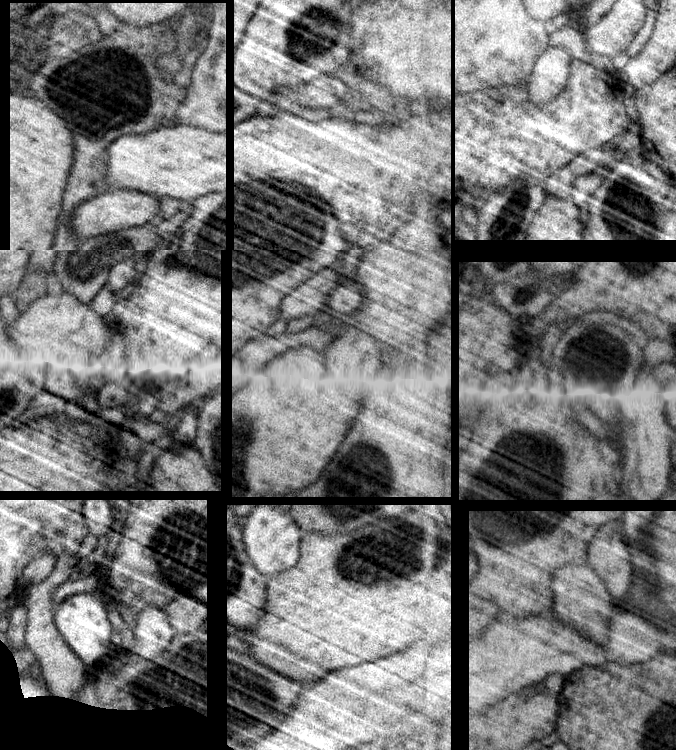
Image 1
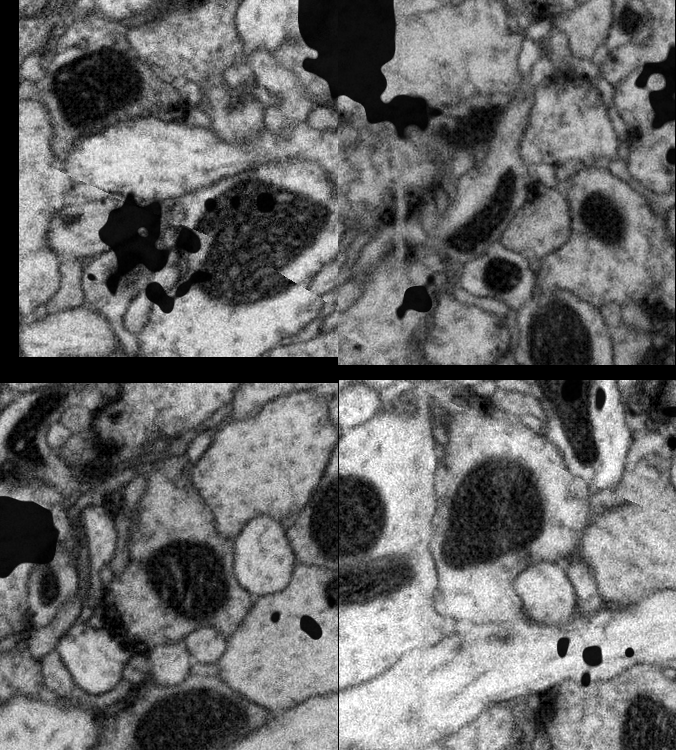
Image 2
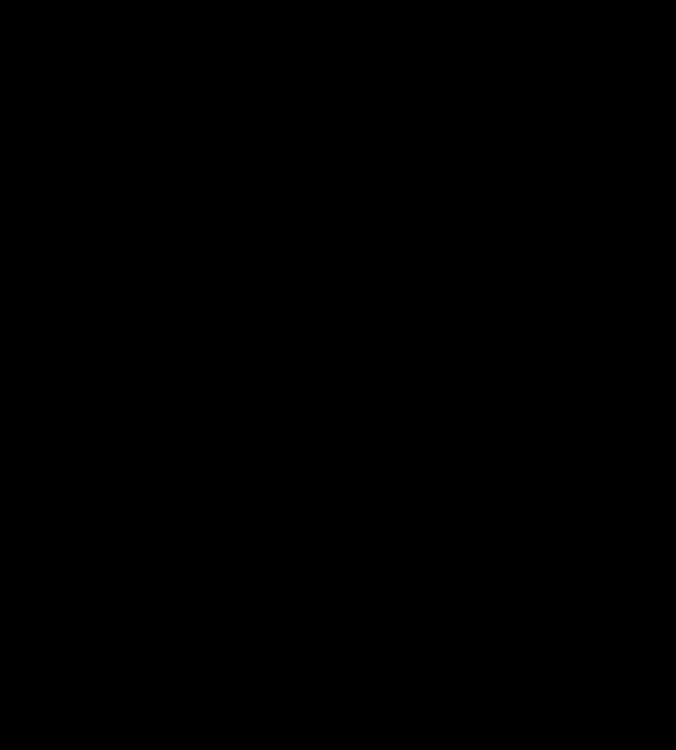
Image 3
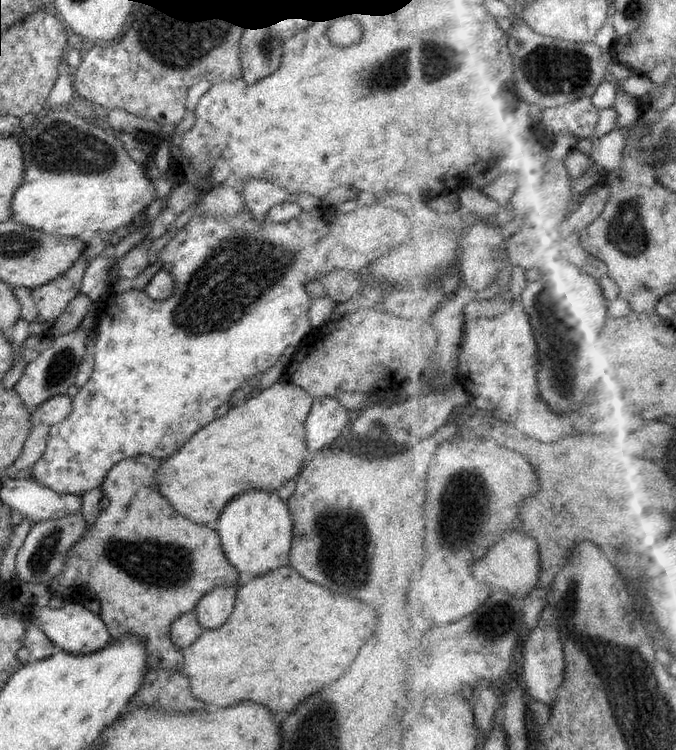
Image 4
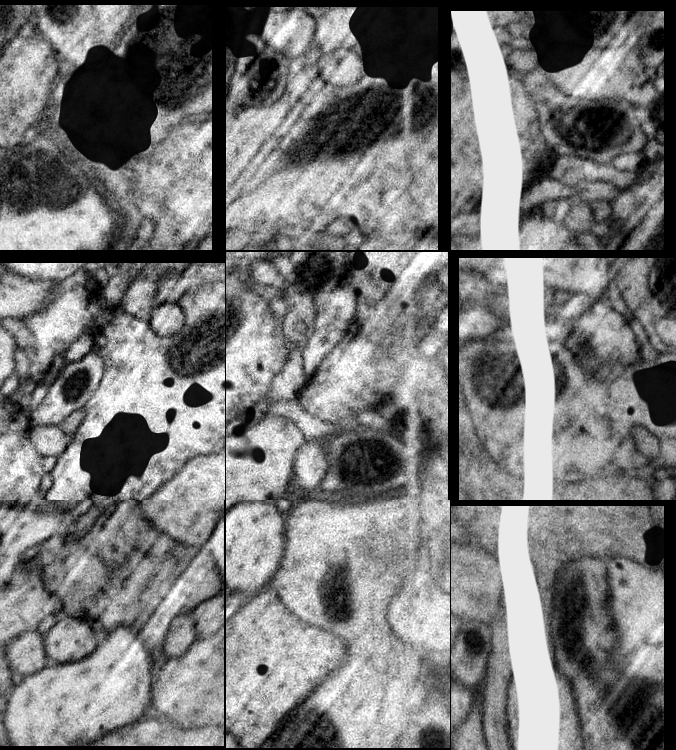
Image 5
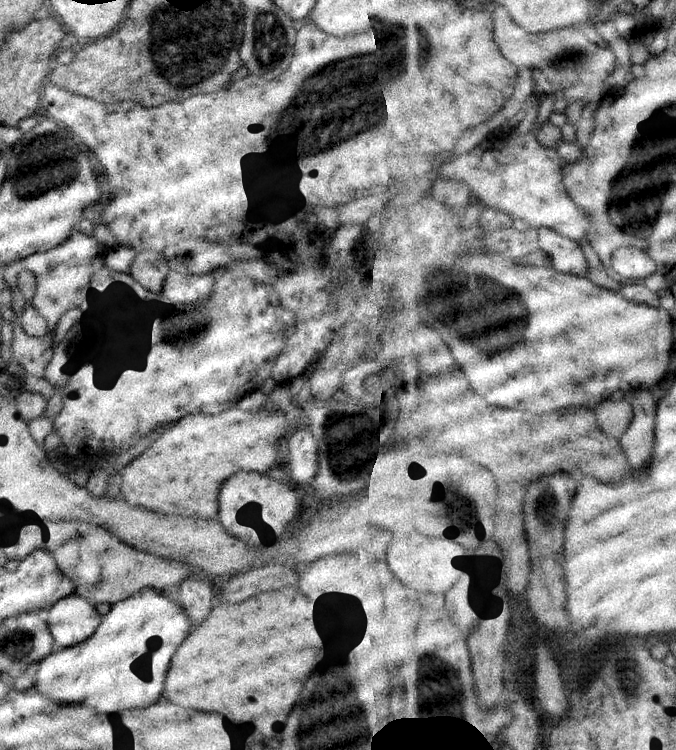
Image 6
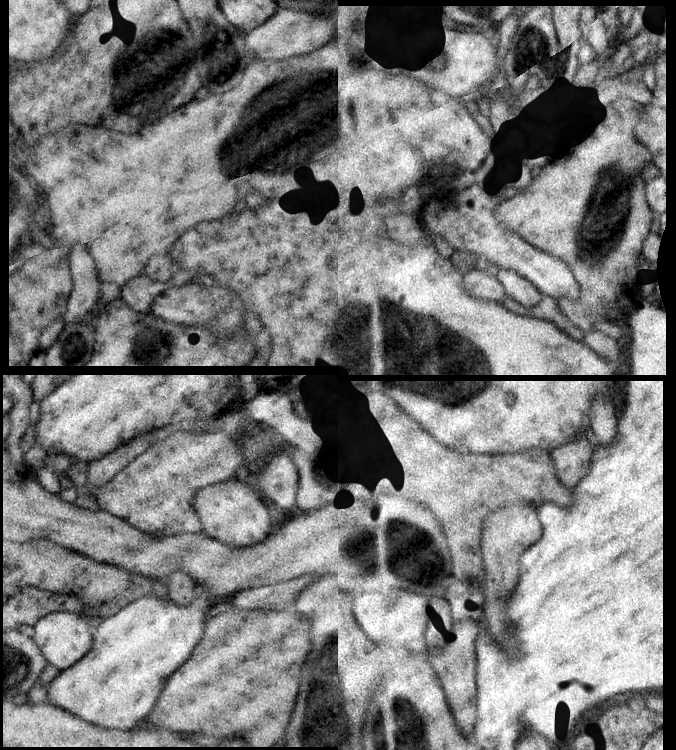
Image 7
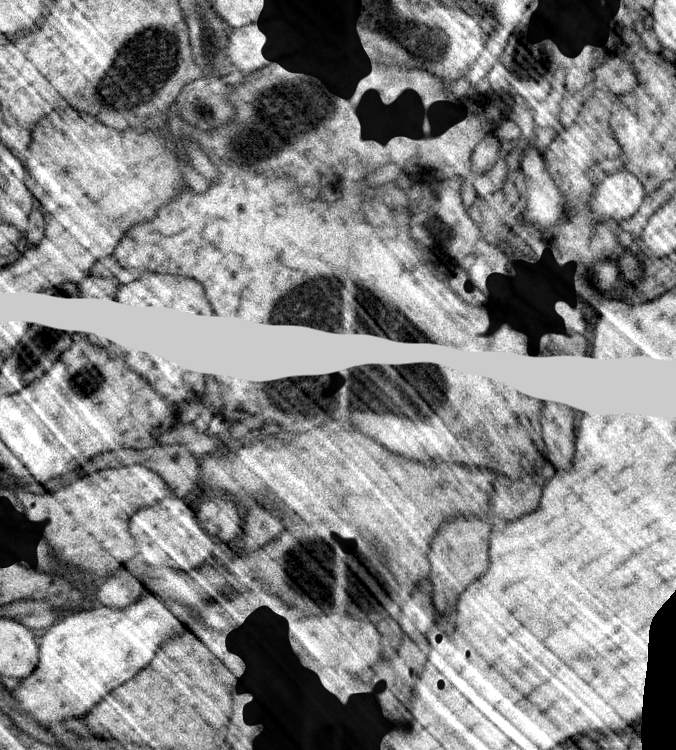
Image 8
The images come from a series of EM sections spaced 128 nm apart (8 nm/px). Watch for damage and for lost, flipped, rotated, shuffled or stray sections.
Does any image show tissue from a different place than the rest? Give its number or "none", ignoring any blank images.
none

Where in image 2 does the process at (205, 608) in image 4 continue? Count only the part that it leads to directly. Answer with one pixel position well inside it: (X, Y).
(207, 646)

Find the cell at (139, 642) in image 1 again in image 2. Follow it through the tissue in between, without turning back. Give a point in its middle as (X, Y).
(171, 665)

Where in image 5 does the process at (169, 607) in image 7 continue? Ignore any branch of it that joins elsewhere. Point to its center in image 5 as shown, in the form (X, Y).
(113, 687)

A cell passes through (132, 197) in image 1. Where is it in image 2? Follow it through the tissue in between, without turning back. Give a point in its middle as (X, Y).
(79, 231)

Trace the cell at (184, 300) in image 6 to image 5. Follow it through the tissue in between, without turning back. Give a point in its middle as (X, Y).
(166, 320)

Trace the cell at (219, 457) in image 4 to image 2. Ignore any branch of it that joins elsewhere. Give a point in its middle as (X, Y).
(268, 465)

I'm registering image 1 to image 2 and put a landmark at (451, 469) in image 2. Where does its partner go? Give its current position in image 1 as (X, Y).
(465, 455)

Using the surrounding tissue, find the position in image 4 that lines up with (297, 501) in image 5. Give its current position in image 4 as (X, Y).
(301, 474)

